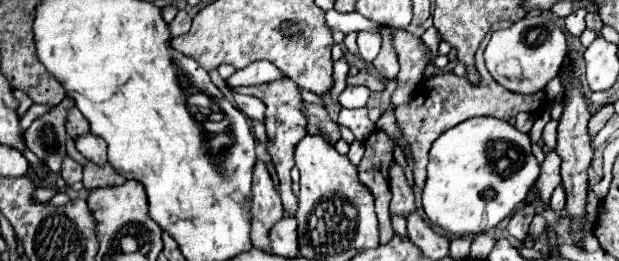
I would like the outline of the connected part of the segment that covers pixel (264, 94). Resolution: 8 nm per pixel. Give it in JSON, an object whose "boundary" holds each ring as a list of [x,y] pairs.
{"boundary":[[[280,78],[268,84],[260,84],[260,86],[248,86],[248,88],[236,88],[238,94],[248,94],[248,96],[256,96],[266,104],[266,112],[264,112],[264,126],[266,126],[266,134],[270,138],[270,148],[268,154],[272,156],[276,174],[280,178],[280,198],[282,198],[282,206],[286,210],[286,214],[294,216],[296,208],[298,208],[298,200],[294,196],[294,192],[290,190],[290,170],[294,166],[294,148],[298,144],[298,140],[302,140],[302,136],[306,136],[306,116],[304,116],[304,100],[300,96],[298,86],[290,80],[290,78]]]}

